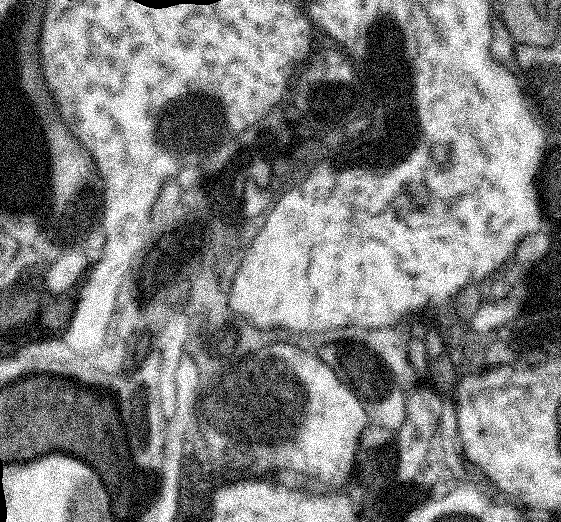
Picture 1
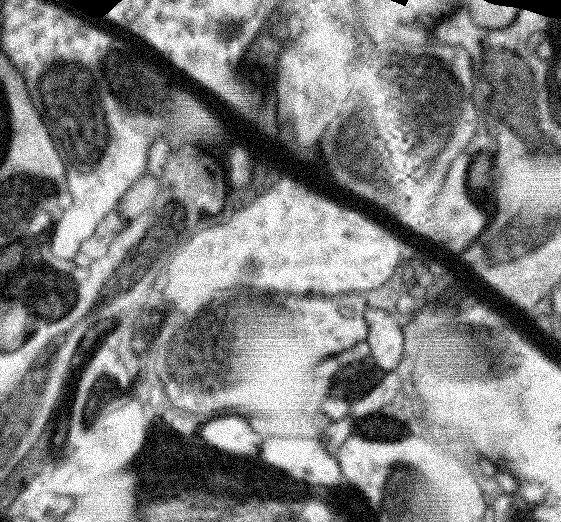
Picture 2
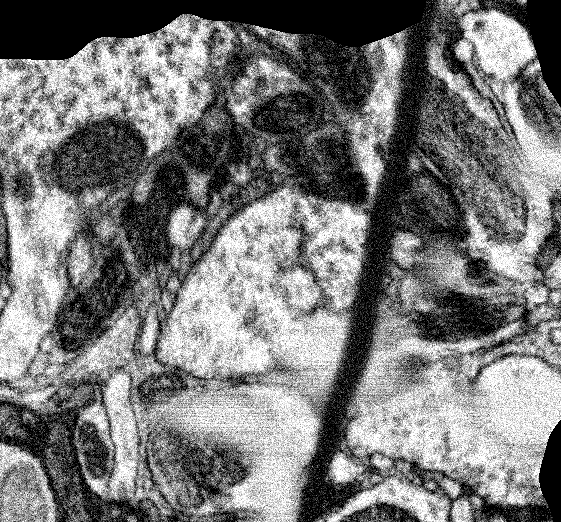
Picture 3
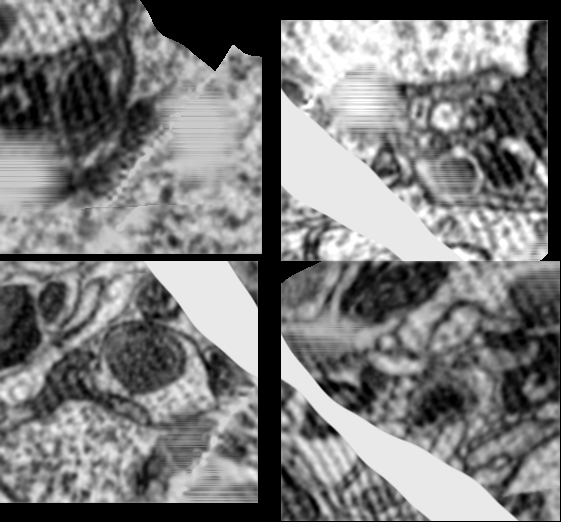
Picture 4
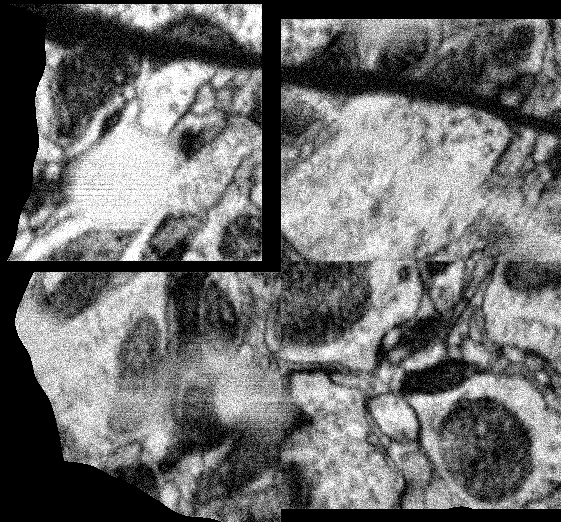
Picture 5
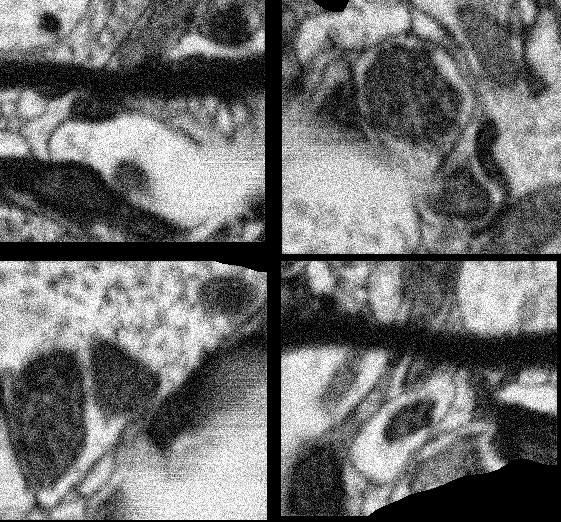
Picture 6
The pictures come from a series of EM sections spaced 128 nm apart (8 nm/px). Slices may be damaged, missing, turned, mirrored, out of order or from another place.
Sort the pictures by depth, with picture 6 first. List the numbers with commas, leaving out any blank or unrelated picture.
6, 2, 5, 3, 1, 4

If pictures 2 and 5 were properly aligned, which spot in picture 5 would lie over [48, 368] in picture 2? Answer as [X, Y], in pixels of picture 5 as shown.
[156, 300]

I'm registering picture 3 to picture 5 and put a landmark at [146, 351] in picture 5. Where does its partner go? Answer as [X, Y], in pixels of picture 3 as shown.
[23, 482]

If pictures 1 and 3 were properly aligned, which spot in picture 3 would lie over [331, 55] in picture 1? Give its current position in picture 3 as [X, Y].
[261, 63]

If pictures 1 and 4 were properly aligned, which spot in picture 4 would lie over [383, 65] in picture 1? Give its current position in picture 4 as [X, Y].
[155, 109]

